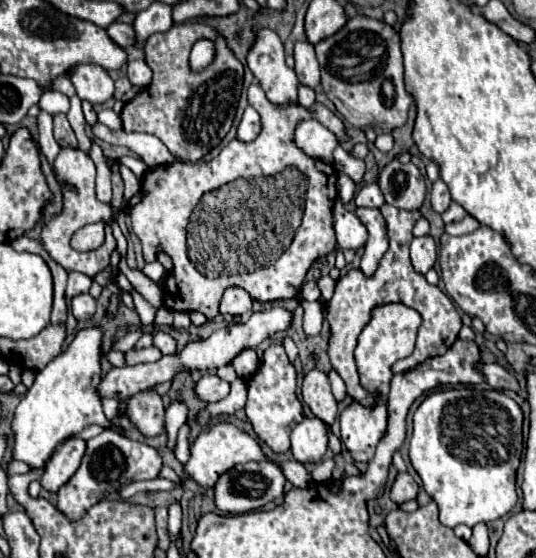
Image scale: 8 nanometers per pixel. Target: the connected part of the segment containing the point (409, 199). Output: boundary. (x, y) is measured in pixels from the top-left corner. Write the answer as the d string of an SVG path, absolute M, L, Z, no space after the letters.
M398 159L390 161L378 177L378 185L384 193L386 203L414 211L420 209L426 197L426 183L414 163L400 163Z

